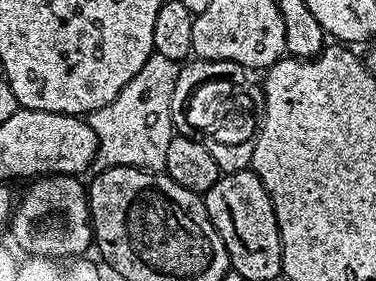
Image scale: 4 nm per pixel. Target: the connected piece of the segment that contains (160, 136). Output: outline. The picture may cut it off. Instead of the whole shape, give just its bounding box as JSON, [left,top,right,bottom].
[87,52,181,171]

